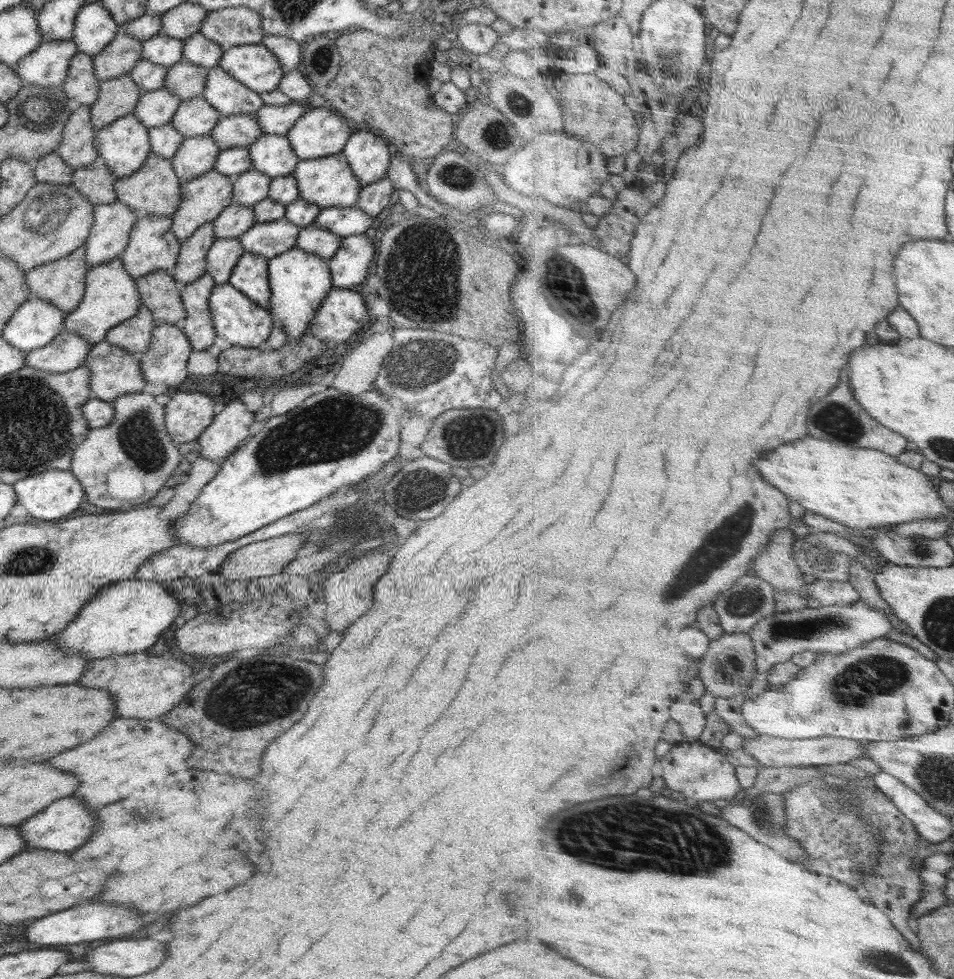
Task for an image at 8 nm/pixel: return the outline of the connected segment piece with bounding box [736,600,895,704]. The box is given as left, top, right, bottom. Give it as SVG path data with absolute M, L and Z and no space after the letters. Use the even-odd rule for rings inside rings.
M864 600L856 605L831 605L821 608L808 608L804 610L792 610L792 612L776 612L774 616L764 618L750 630L749 635L756 645L759 672L754 688L744 692L742 696L736 696L738 702L744 704L748 698L756 698L762 692L768 690L771 682L768 676L772 674L772 668L776 664L792 661L798 653L816 652L850 652L860 648L862 644L872 642L878 638L886 637L894 629L890 616L886 616L880 610L874 610Z

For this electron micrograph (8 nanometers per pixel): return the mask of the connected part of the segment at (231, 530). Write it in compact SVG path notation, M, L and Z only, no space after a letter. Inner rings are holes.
M328 386L327 390L322 390L321 392L308 396L300 406L296 406L296 408L290 410L290 412L286 412L286 414L284 413L279 416L265 414L266 423L262 430L255 434L246 445L236 448L232 454L225 458L222 467L220 467L219 474L204 486L200 497L190 504L190 510L176 519L176 522L174 522L175 530L173 532L175 532L174 535L176 535L178 542L188 543L192 546L208 547L232 541L236 538L246 536L246 534L251 534L267 526L267 524L279 518L284 518L284 516L288 516L288 514L292 514L297 510L304 510L304 508L316 504L318 500L326 499L332 494L335 494L339 488L355 485L363 486L362 482L364 479L380 471L381 468L384 468L398 454L398 446L400 446L400 420L402 420L404 414L408 414L408 408L404 408L404 406L392 406L392 402L386 398L386 394L378 394L374 390L377 389L371 388L357 395L350 395L343 393L334 386Z

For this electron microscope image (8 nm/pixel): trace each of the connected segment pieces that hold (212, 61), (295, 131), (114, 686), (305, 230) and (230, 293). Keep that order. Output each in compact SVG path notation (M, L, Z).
M199 32L188 37L183 46L183 58L207 70L218 67L223 52L223 48Z
M331 107L307 108L285 137L299 160L335 155L346 146L350 136L347 123Z
M147 652L116 655L94 659L88 664L84 676L76 683L90 688L106 688L114 697L114 713L122 718L159 719L186 700L190 690L199 678L181 659L166 659L150 656Z
M312 224L301 227L296 247L304 250L304 252L310 252L310 254L316 254L322 259L329 260L340 248L341 240L341 236Z
M230 283L215 285L209 298L209 310L217 336L222 336L231 345L256 349L270 336L273 317L269 309L262 308Z

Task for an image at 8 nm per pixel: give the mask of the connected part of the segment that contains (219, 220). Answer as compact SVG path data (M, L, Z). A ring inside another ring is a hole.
M232 202L213 220L215 238L237 239L255 223L253 207Z

